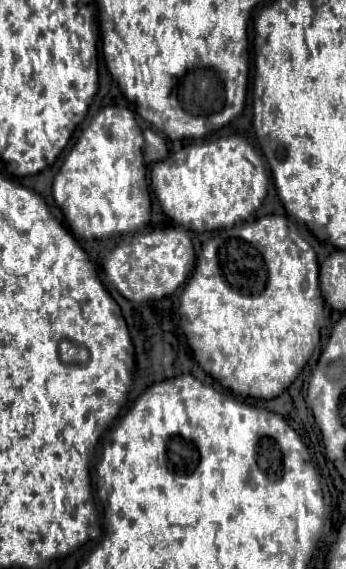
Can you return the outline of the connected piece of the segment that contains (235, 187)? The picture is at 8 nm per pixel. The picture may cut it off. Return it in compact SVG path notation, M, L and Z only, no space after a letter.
M235 134L182 147L152 167L150 181L168 217L180 227L202 233L246 221L266 197L268 173L262 155Z

